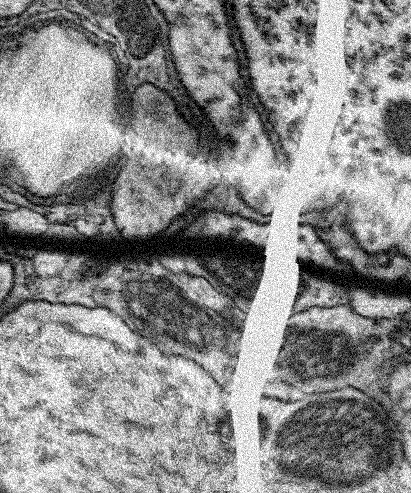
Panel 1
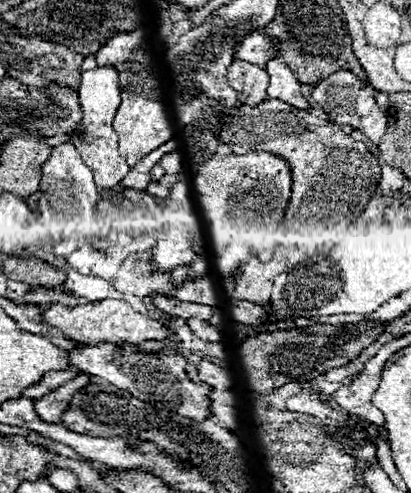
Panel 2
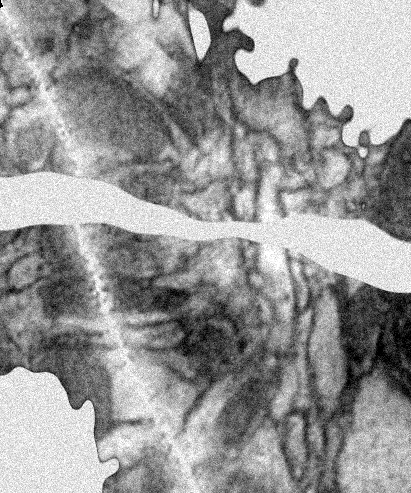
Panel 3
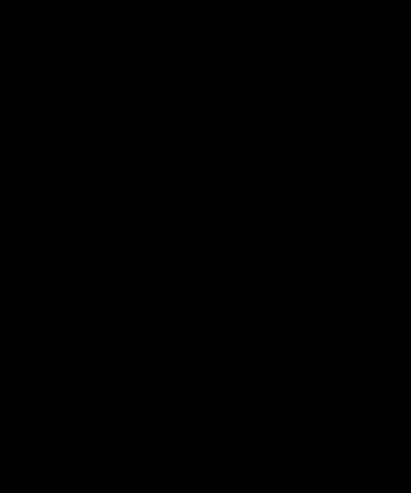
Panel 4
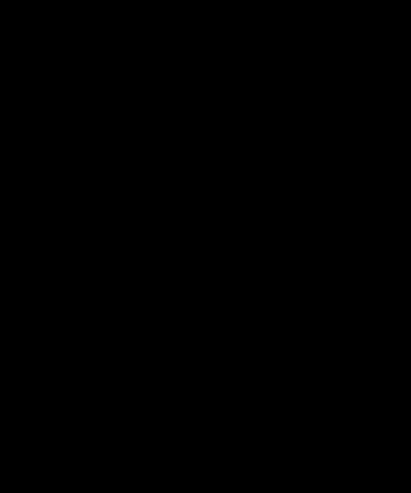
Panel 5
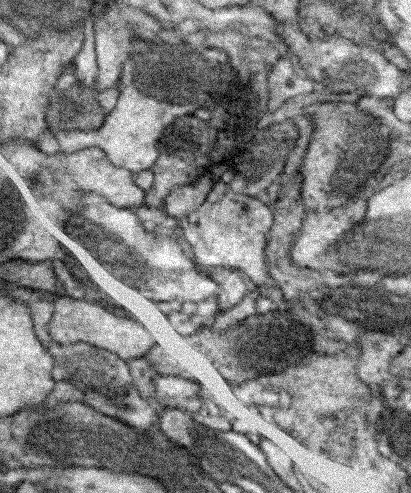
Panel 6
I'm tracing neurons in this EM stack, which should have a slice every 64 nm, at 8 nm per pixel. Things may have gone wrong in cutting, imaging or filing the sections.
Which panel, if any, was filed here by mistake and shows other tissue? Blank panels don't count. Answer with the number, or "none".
1

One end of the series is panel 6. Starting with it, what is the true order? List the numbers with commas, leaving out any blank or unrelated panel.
6, 3, 2

